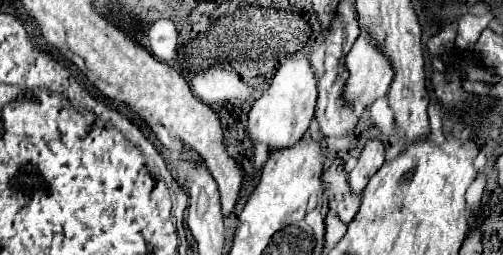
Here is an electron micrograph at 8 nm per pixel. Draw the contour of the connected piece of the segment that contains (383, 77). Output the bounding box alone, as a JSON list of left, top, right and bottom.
[343,37,393,109]

